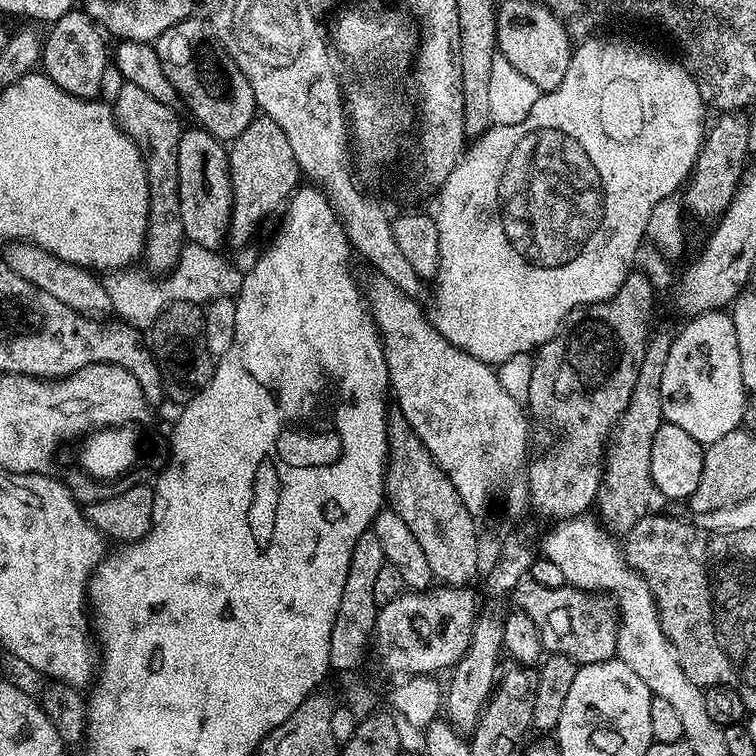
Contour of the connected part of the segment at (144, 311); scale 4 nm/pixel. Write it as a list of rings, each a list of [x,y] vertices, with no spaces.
[[[191,242],[185,243],[180,251],[175,268],[171,269],[161,280],[148,280],[136,270],[117,273],[112,284],[107,287],[109,307],[119,315],[123,323],[137,330],[151,329],[166,307],[182,304],[204,306],[213,300],[224,297],[234,298],[241,292],[244,281],[243,271],[234,265],[227,265],[215,249],[198,246]]]

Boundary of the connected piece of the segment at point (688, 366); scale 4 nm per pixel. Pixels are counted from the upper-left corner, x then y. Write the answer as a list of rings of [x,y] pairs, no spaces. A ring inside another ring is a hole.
[[[717,310],[691,319],[680,334],[672,337],[666,370],[662,370],[660,414],[667,423],[680,426],[690,438],[707,446],[743,425],[746,389],[731,315]]]

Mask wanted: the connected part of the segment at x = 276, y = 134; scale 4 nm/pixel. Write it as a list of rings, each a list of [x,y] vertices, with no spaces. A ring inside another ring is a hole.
[[[263,114],[257,115],[240,137],[231,141],[227,154],[228,173],[232,179],[232,221],[228,223],[227,243],[240,248],[251,242],[252,235],[271,212],[281,211],[285,201],[297,191],[302,173],[286,134]]]

